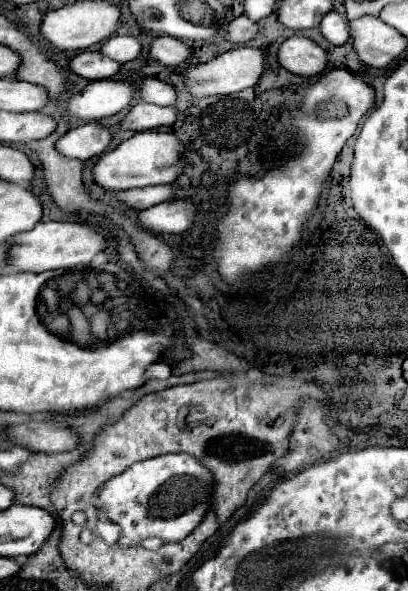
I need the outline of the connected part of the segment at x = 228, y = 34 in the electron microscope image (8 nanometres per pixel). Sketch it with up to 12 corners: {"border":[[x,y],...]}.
{"border":[[247,16],[231,20],[225,38],[243,44],[259,32]]}

